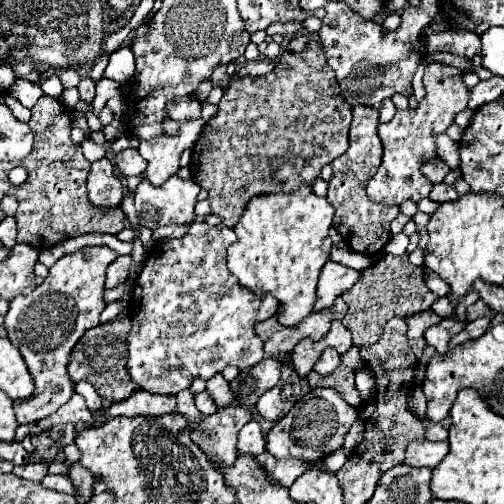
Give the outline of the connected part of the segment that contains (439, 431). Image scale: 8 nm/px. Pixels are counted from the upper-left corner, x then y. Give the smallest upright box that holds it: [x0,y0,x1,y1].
[424,418,450,442]

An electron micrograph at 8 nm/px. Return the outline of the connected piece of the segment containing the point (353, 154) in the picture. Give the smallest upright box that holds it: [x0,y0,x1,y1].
[328,106,400,256]

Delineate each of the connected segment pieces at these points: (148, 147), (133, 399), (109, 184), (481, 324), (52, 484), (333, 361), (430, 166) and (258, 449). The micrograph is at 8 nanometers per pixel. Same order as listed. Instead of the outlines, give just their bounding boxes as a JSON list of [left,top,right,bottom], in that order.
[[140,120,204,186],[96,392,176,426],[88,158,124,210],[450,318,492,348],[42,474,78,496],[314,348,340,376],[422,158,450,184],[238,420,266,456]]

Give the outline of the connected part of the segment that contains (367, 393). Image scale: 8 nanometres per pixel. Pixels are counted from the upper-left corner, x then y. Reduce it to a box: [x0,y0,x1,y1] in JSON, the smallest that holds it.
[356,368,376,400]

